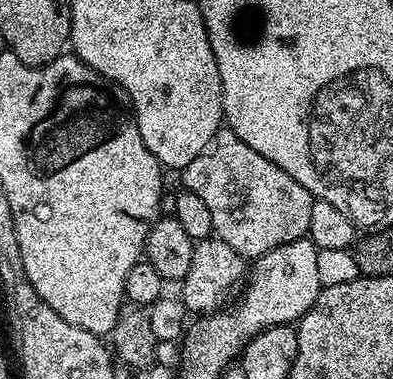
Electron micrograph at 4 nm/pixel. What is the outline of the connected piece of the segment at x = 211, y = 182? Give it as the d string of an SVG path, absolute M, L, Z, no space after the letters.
M219 129L182 175L182 185L189 192L197 192L209 207L214 237L225 240L245 260L257 259L281 244L308 237L309 212L313 212L311 193L301 188L289 172L281 172L273 160L253 152L232 130Z

